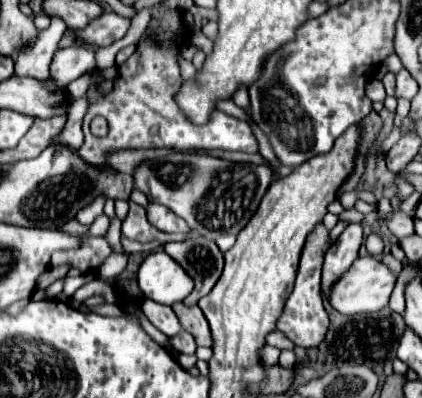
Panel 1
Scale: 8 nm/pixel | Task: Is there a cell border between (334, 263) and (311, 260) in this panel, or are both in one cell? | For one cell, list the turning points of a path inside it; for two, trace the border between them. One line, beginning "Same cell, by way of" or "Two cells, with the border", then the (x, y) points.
Two cells, with the border (325, 300), (323, 298), (323, 293), (321, 292), (321, 272), (323, 269), (326, 253), (329, 250), (331, 250), (333, 244)

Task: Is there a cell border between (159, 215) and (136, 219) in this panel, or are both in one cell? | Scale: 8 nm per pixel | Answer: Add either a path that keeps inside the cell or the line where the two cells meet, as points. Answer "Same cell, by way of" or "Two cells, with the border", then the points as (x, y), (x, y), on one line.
Two cells, with the border (146, 209), (148, 219), (150, 220), (150, 223), (152, 223), (152, 225), (156, 227), (156, 229), (159, 229), (160, 231), (169, 234), (190, 235)

